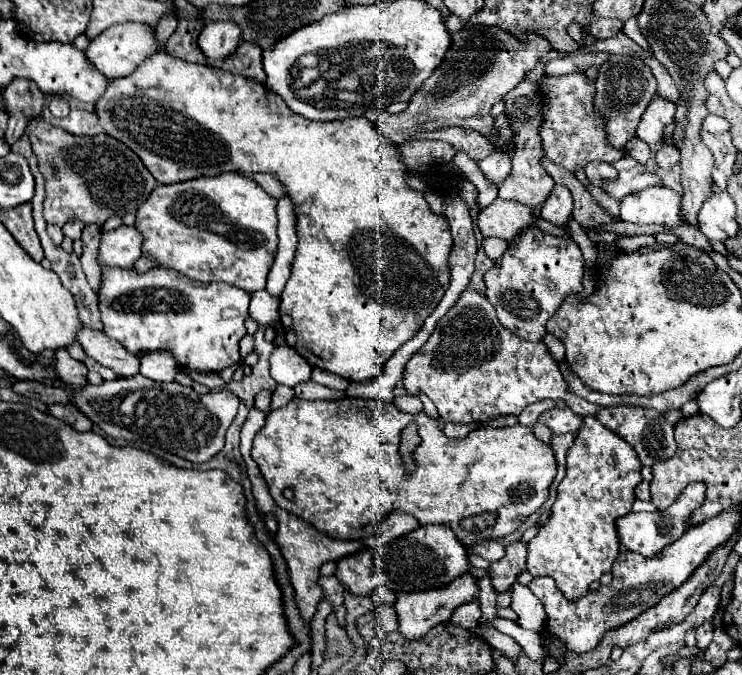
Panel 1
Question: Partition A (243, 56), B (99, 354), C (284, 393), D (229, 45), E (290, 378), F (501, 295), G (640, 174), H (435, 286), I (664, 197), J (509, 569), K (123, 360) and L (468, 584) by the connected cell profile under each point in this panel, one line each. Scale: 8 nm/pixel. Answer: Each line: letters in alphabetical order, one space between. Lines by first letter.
A
B K
C
D
E
F
G
H
I
J
L

